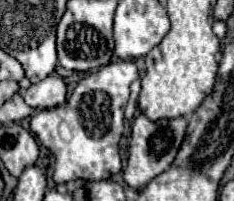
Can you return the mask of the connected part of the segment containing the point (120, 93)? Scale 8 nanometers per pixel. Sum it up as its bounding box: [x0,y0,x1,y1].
[30,60,138,182]

